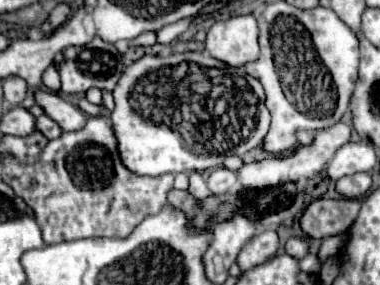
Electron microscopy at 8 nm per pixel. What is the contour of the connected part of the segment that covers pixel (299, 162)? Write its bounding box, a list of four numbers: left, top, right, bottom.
[239,122,351,188]

